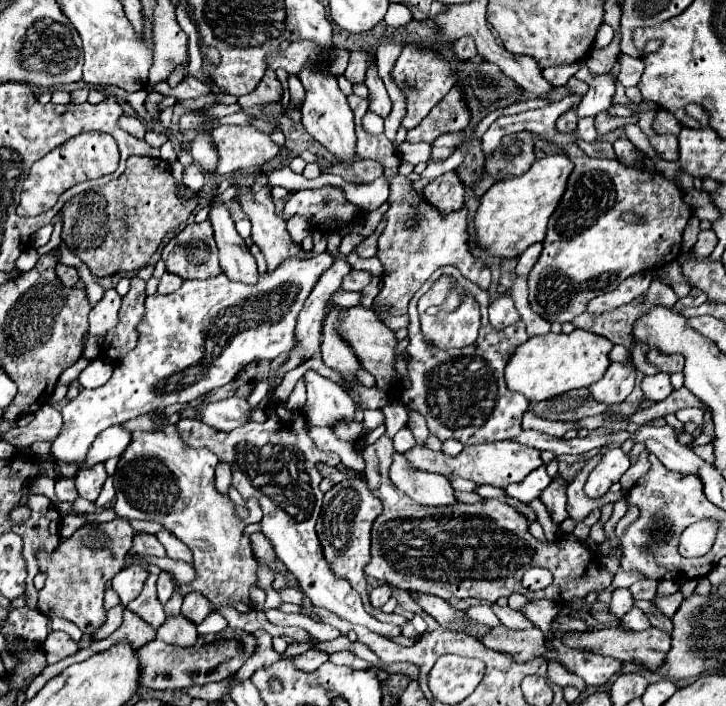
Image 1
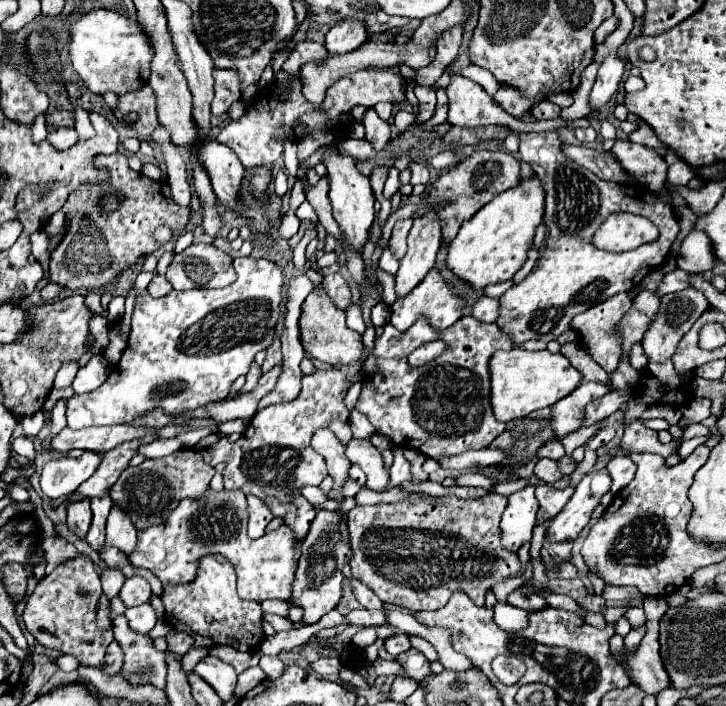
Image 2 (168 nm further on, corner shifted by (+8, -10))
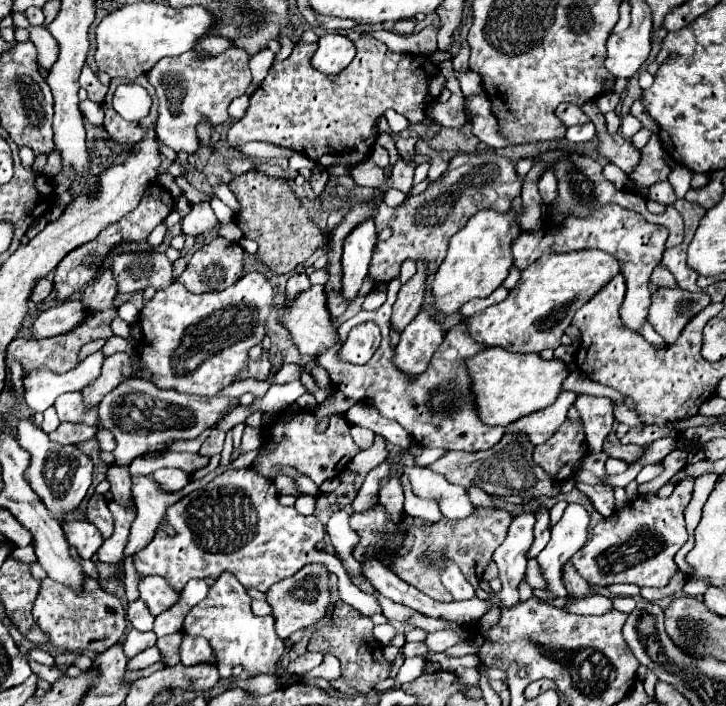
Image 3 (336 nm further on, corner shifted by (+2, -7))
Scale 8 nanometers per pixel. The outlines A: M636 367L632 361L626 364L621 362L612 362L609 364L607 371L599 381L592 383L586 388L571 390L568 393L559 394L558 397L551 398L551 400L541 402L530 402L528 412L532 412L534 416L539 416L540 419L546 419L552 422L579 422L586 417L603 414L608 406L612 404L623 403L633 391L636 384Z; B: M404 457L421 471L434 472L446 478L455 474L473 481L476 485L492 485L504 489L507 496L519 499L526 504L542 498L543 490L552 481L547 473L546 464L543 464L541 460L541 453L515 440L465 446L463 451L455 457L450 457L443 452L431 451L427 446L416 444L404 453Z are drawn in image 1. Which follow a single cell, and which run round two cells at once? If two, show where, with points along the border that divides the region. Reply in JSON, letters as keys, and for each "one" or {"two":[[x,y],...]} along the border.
{"A":{"two":[[586,387],[587,394],[592,399],[607,406]]},"B":{"two":[[543,464],[531,470],[521,480],[511,482],[505,489]]}}

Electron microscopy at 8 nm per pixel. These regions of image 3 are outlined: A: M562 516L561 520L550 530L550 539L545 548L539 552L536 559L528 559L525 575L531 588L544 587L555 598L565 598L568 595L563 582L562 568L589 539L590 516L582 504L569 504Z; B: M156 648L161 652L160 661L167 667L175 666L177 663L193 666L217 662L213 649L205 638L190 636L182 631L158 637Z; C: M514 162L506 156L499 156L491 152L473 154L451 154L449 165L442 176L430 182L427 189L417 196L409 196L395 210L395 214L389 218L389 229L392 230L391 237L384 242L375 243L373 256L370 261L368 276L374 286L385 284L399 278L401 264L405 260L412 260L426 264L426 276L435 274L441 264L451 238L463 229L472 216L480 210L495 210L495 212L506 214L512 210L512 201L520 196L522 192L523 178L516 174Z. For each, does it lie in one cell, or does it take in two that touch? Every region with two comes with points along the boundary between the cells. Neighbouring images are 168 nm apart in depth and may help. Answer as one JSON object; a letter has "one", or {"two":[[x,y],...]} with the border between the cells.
{"A":{"two":[[536,559],[540,570],[540,577],[545,583],[545,587]]},"B":{"two":[[182,633],[178,647],[180,662]]},"C":"one"}

